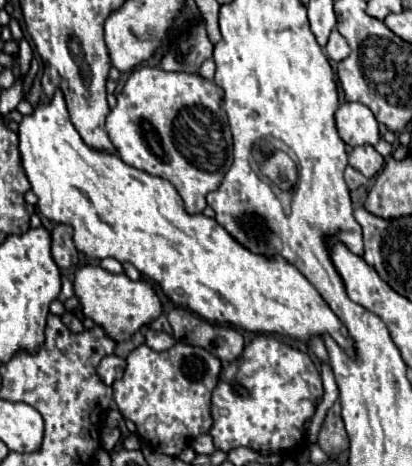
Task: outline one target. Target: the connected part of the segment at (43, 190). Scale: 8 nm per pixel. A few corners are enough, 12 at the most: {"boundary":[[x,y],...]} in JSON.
{"boundary":[[61,89],[23,115],[39,211],[207,321],[351,337],[281,257],[89,147]]}

